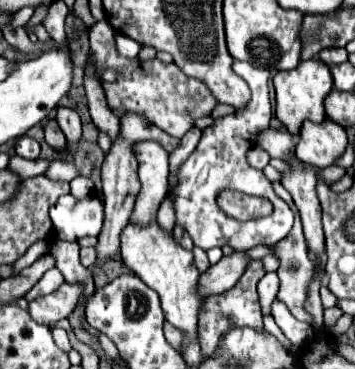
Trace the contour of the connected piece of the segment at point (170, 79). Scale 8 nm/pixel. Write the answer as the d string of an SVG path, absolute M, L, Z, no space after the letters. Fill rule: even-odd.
M101 20L89 30L89 44L91 44L91 54L95 58L95 78L99 78L99 84L103 86L107 106L115 110L115 114L127 114L127 112L137 112L147 122L157 124L163 132L183 138L185 132L193 128L193 122L201 116L209 116L211 108L217 106L217 98L199 82L197 78L191 78L183 74L175 64L163 64L161 60L141 60L141 58L123 58L117 48L115 48L115 38L113 38L113 28ZM111 68L117 70L119 78L115 82L103 82L101 80L101 70Z

